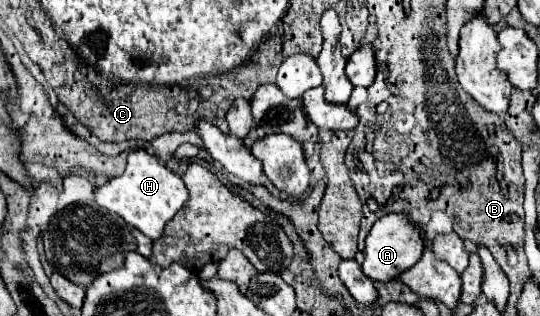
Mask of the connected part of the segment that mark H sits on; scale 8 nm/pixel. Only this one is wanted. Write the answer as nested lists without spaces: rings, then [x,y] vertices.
[[[133,150],[127,156],[125,172],[95,188],[95,202],[105,210],[115,212],[127,224],[135,226],[145,236],[155,240],[161,236],[163,226],[187,202],[187,188],[183,180],[169,168],[165,168],[153,154],[147,154],[145,150]]]

